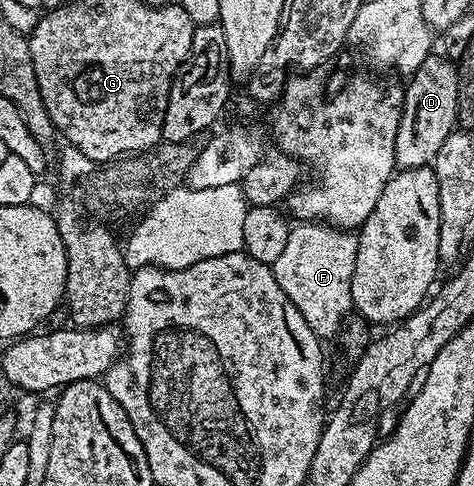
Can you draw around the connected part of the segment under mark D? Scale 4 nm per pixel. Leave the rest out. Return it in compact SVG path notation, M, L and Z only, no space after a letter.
M431 56L420 68L409 75L402 99L402 119L396 132L396 156L394 165L398 170L411 170L430 166L440 144L448 140L458 126L458 67L446 58Z

